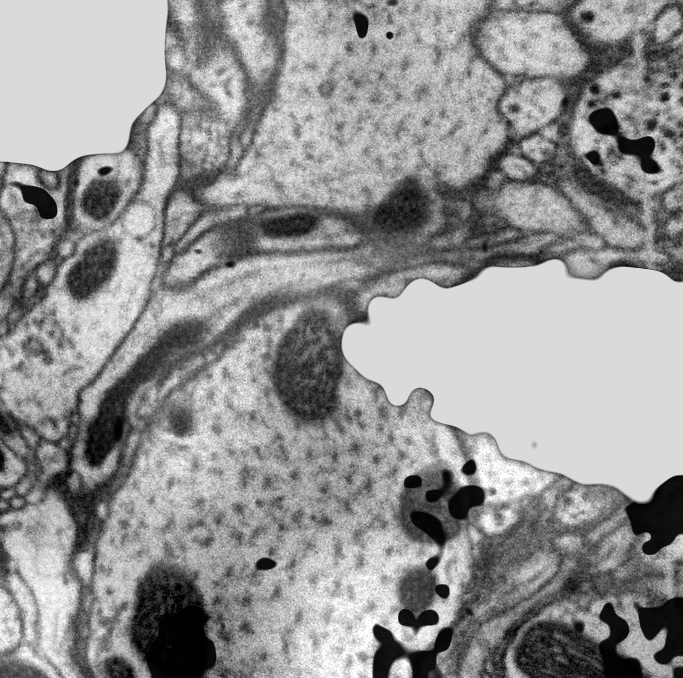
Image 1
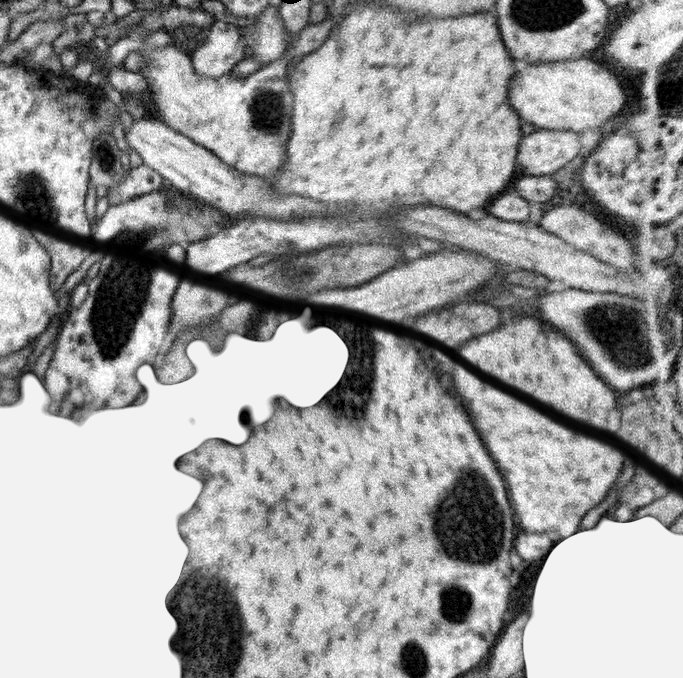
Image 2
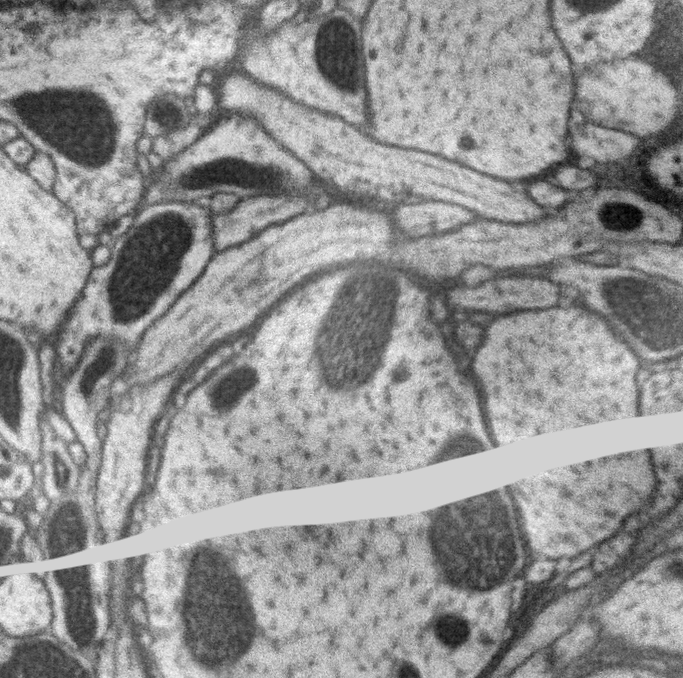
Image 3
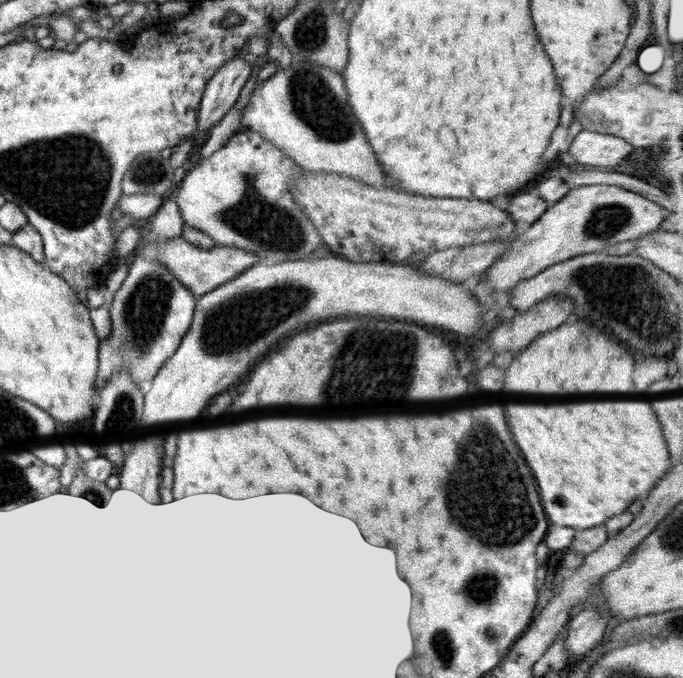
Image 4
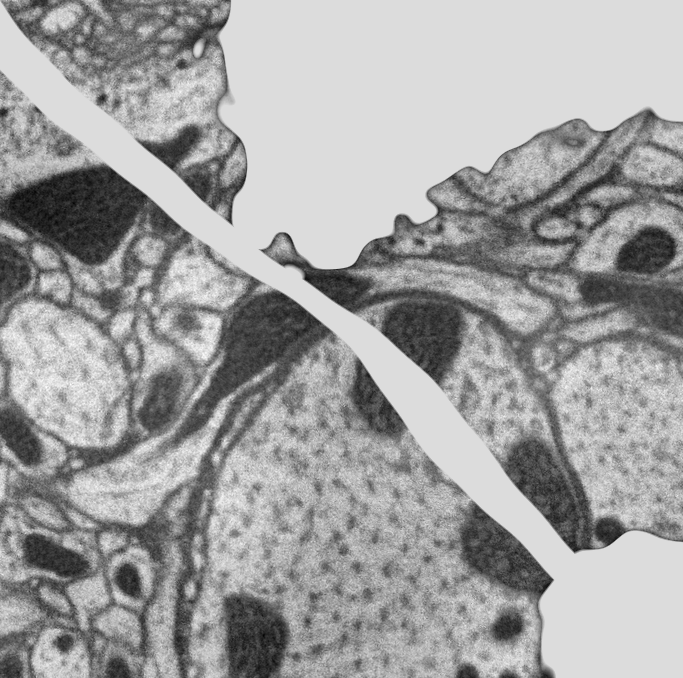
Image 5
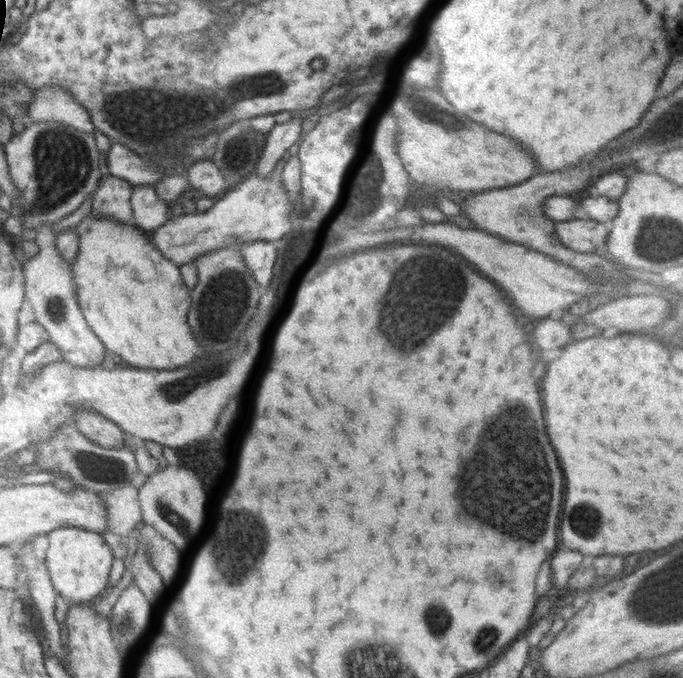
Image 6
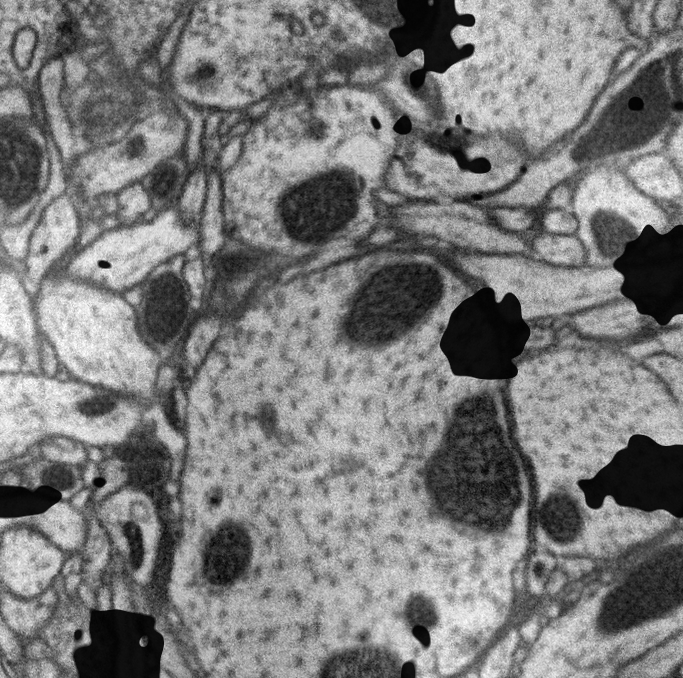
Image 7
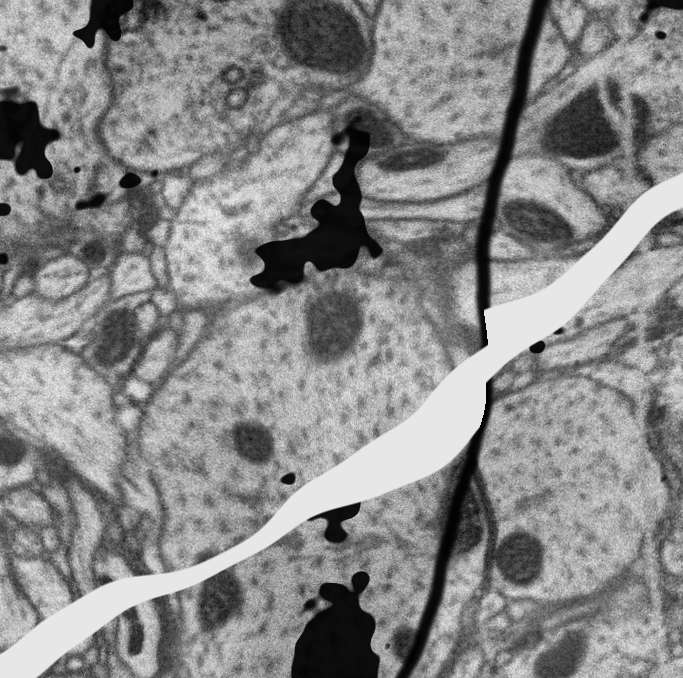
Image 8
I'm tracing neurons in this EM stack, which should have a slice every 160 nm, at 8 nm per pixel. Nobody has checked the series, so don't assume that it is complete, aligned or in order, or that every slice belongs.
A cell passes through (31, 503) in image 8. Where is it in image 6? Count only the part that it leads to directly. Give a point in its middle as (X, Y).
(97, 428)

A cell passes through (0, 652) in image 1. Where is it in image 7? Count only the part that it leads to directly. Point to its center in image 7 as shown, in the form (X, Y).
(28, 564)

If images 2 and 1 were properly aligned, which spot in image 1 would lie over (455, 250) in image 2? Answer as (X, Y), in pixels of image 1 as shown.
(454, 213)

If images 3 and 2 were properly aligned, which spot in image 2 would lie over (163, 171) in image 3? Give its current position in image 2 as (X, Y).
(113, 235)

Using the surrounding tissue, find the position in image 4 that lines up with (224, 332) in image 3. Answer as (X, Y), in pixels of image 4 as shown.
(219, 388)

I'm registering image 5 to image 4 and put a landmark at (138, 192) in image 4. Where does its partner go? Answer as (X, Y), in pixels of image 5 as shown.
(160, 223)

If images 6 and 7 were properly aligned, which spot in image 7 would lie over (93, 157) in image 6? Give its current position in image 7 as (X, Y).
(38, 170)

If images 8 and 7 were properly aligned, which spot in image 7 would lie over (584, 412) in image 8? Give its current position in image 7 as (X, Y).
(629, 390)

